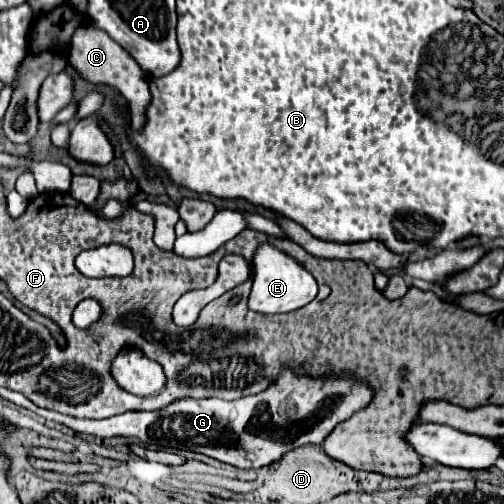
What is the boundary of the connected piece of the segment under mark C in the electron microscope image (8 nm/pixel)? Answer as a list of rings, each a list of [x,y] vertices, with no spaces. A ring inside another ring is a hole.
[[[92,25],[80,27],[74,37],[72,37],[72,45],[68,51],[68,63],[74,67],[74,71],[94,83],[94,85],[110,85],[114,87],[118,93],[122,93],[132,107],[132,129],[140,131],[146,117],[146,105],[150,103],[150,91],[148,91],[148,83],[146,83],[146,73],[138,67],[138,63],[116,43],[112,41],[102,29],[96,29]]]

